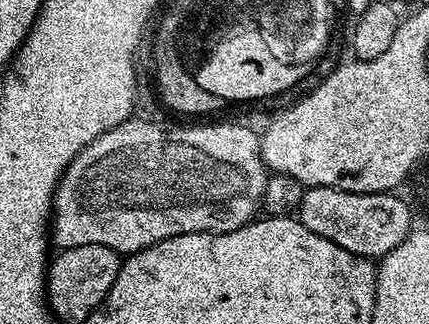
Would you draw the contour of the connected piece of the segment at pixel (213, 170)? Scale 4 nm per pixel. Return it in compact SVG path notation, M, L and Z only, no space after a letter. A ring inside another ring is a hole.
M135 120L123 121L117 127L105 131L105 135L93 139L93 143L89 143L89 147L85 147L85 151L77 154L73 163L69 163L69 167L63 172L63 178L60 179L59 186L55 188L53 212L49 217L49 233L59 249L100 245L101 247L109 247L120 255L130 255L140 253L142 249L148 249L150 245L156 245L165 239L173 239L177 235L228 233L229 231L237 231L242 225L250 225L252 221L256 220L263 204L263 192L269 176L269 170L259 154L260 134L258 132L254 133L247 125L207 125L211 123L158 125L155 121Z

